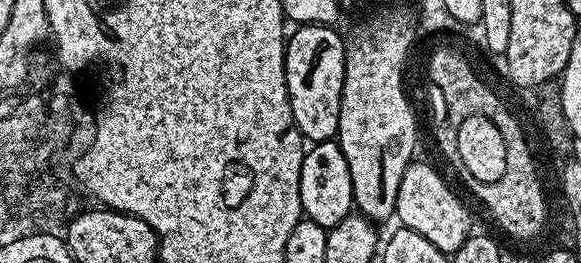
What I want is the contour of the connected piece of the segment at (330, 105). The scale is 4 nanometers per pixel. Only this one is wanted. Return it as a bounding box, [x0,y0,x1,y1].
[284,24,345,141]

